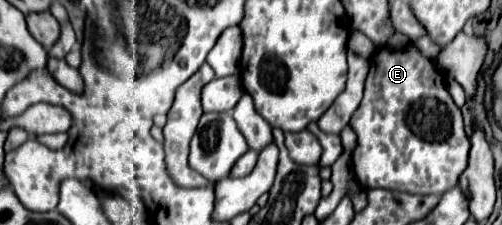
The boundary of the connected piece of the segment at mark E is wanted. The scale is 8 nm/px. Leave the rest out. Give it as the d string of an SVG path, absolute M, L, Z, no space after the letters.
M413 44L393 52L389 48L381 48L373 54L365 82L365 96L351 118L351 126L357 132L357 148L351 158L353 174L365 190L385 188L407 194L443 194L457 184L461 170L465 170L469 138L463 128L461 110L449 96L443 76Z

